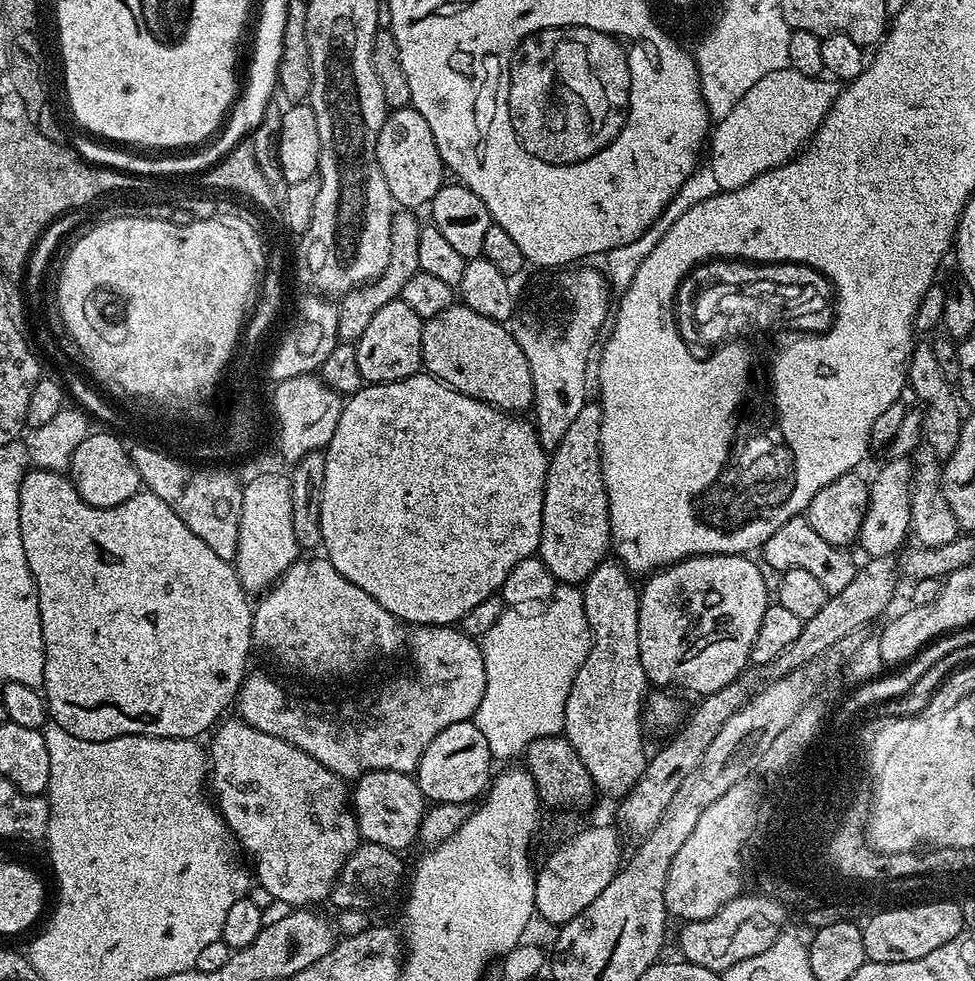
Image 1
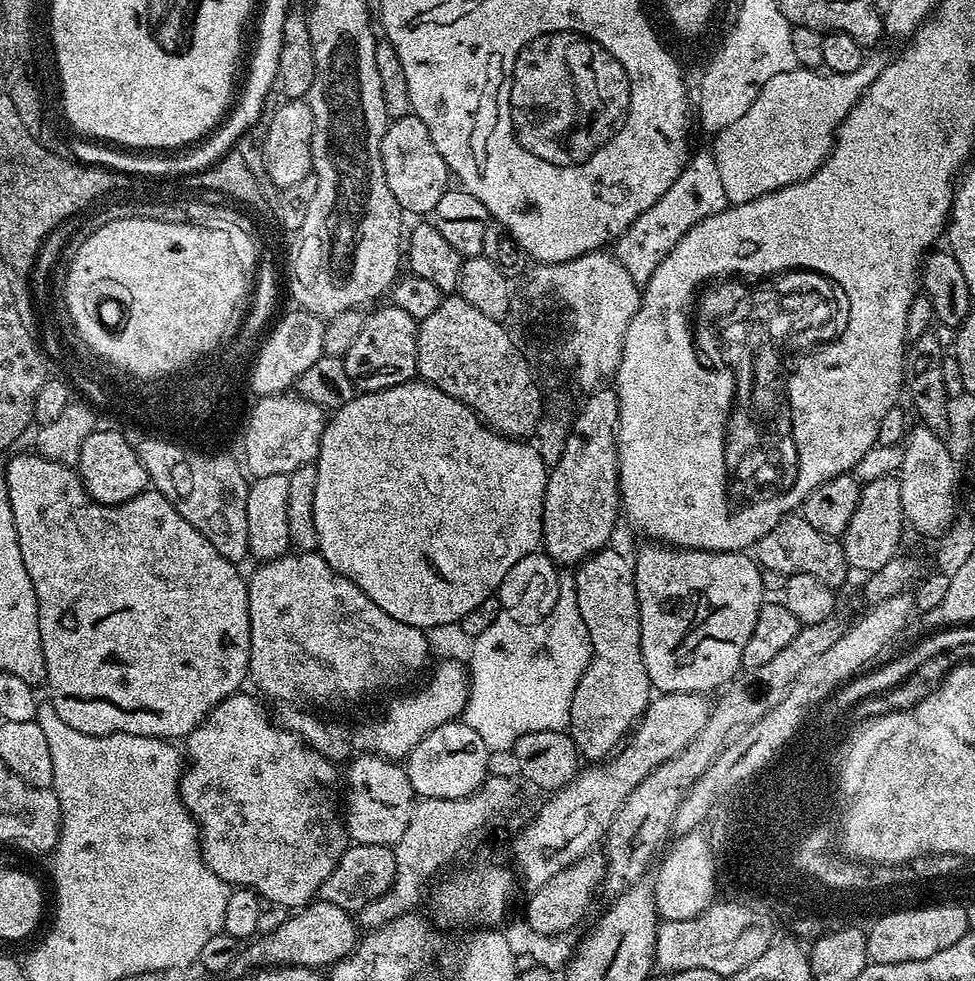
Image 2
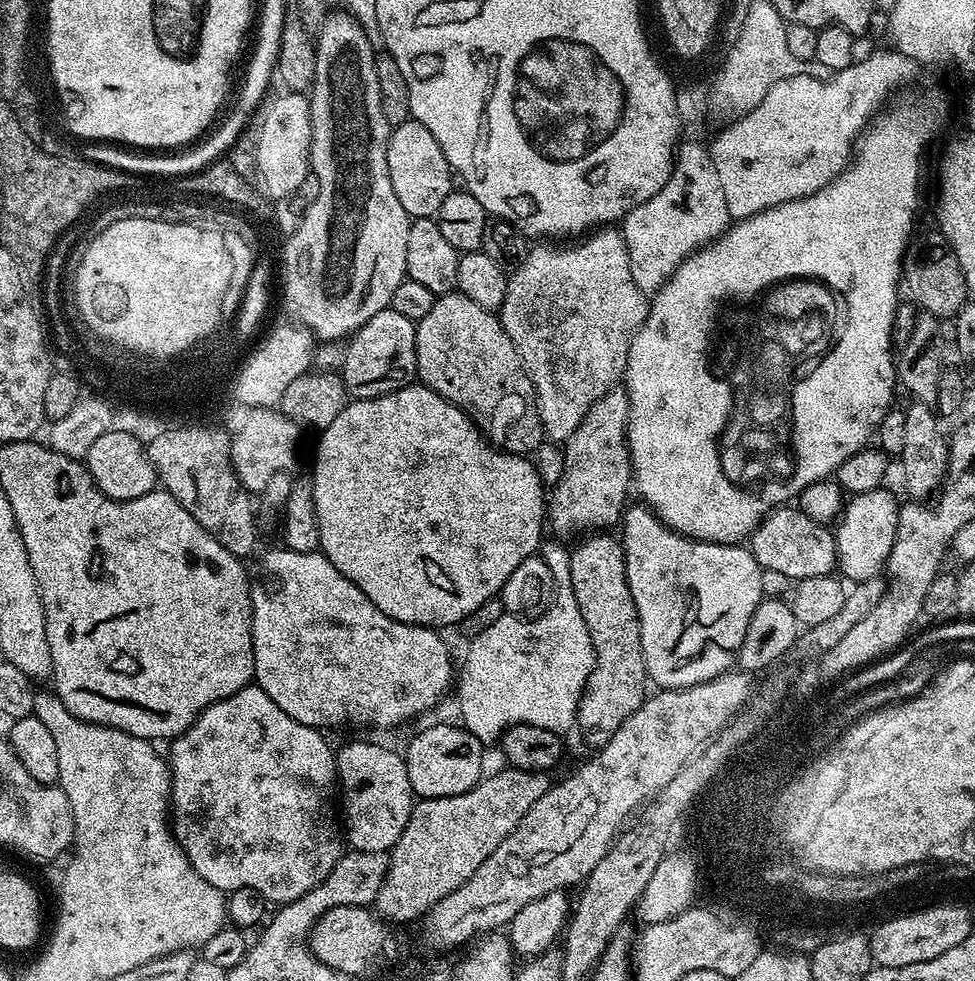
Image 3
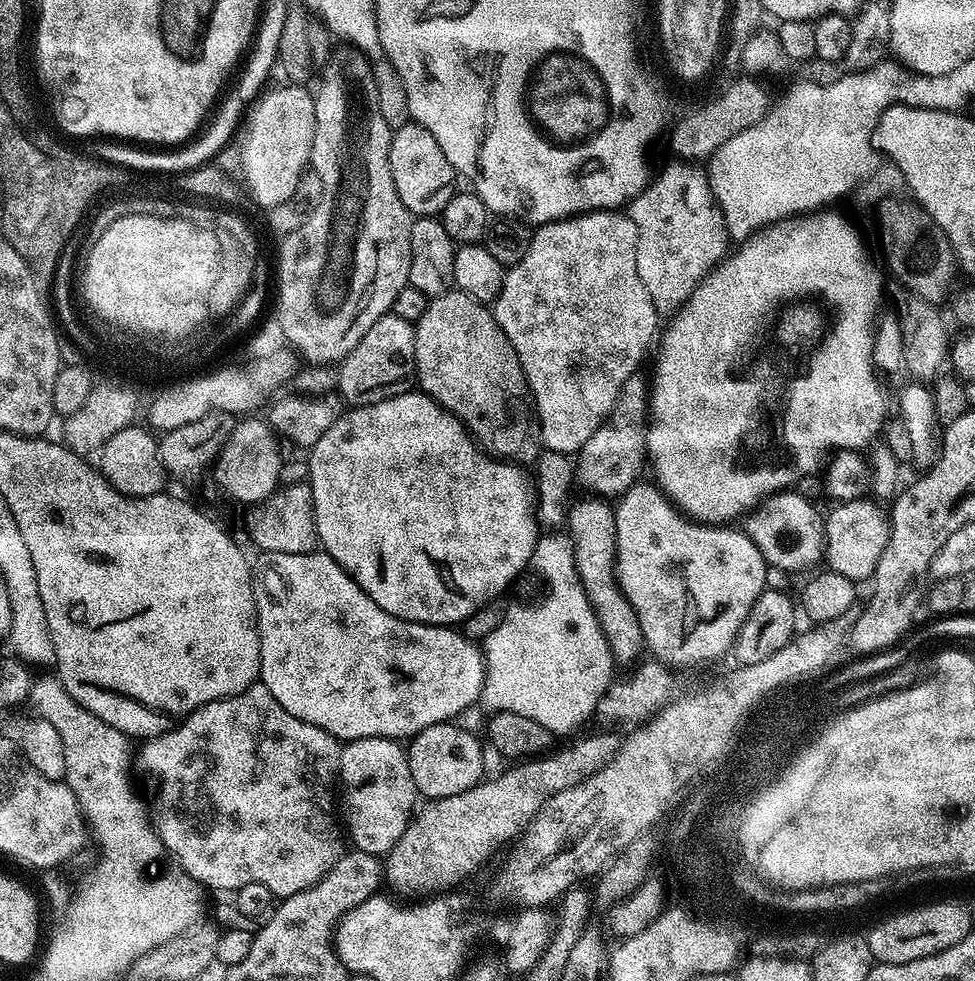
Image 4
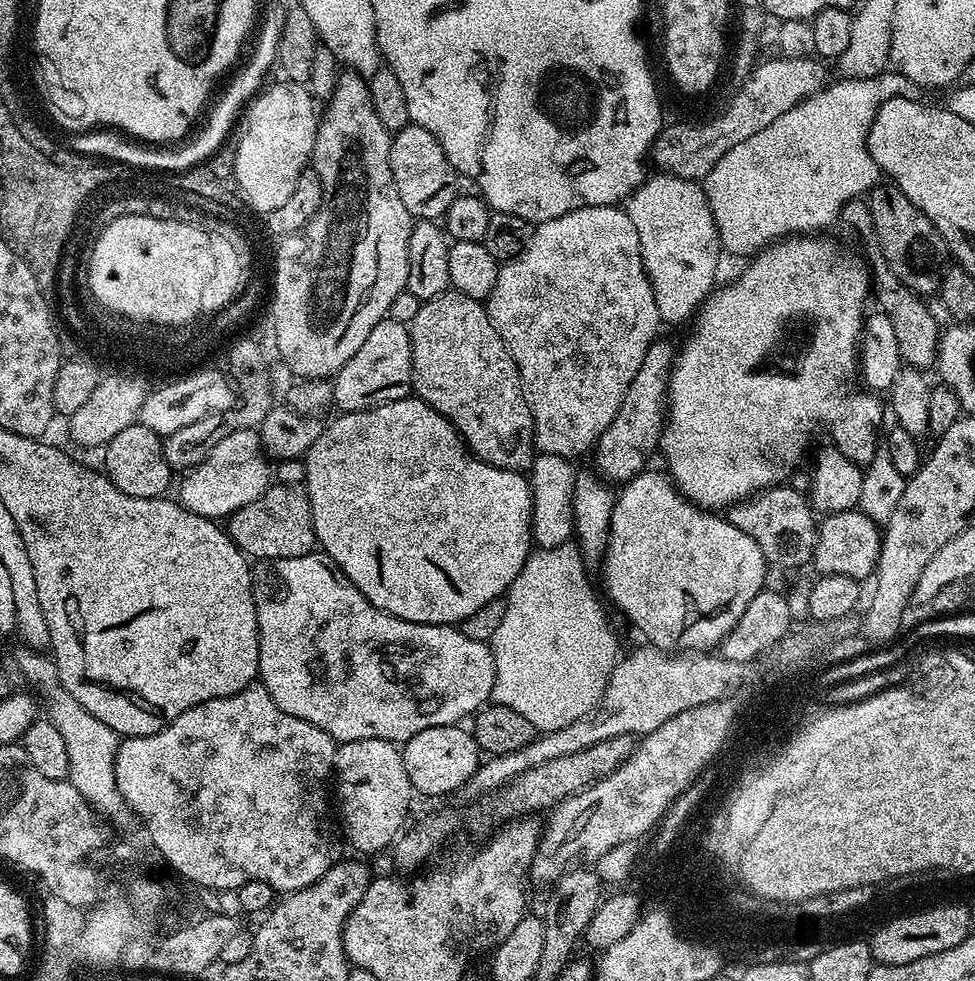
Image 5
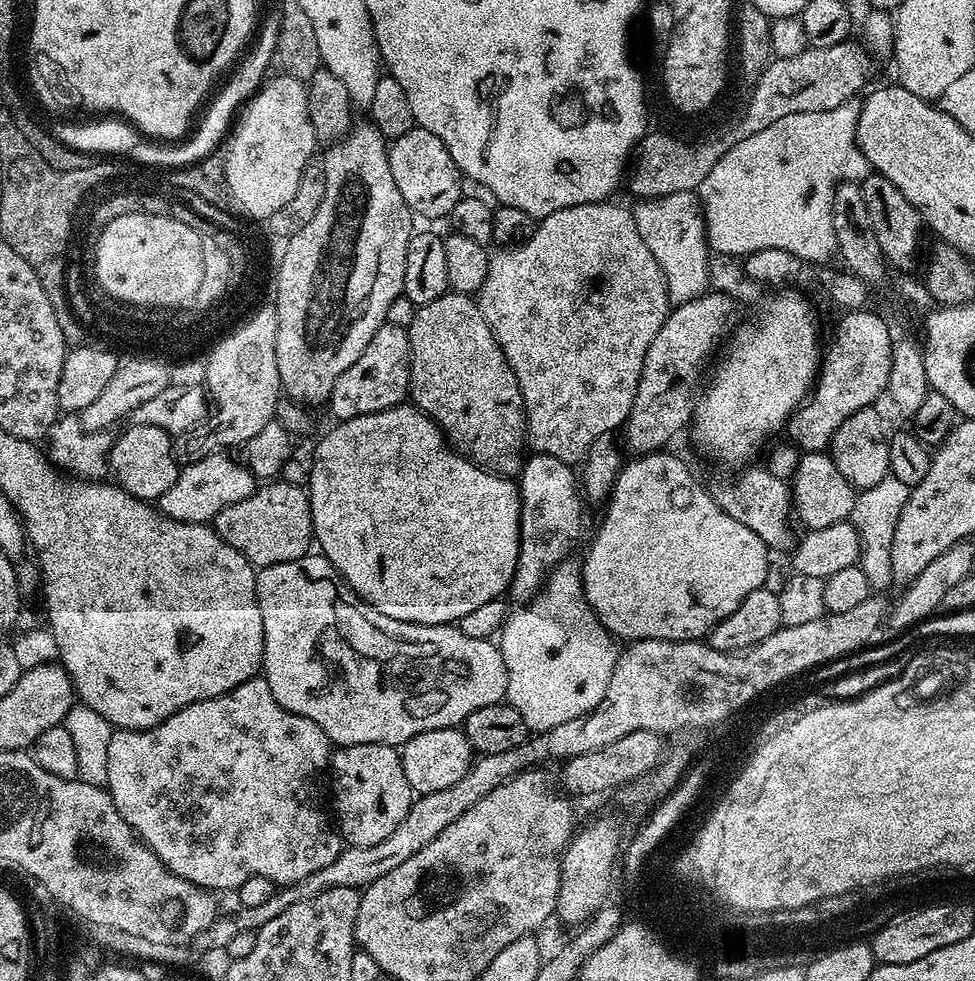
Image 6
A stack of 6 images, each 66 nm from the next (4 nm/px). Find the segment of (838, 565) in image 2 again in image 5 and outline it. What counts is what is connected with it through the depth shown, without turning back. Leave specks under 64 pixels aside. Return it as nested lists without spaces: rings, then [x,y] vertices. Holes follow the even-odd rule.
[[[790,486],[765,488],[751,498],[733,504],[727,509],[726,519],[738,526],[742,534],[750,534],[750,538],[758,542],[758,550],[762,550],[768,564],[777,564],[787,570],[793,570],[799,564],[807,565],[816,549],[818,520],[814,509],[805,493],[796,492]]]

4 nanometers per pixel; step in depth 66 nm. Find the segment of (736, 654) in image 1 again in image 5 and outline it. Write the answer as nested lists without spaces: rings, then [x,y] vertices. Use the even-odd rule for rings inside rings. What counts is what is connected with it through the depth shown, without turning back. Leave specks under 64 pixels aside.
[[[639,472],[615,497],[612,536],[602,561],[604,588],[651,647],[673,654],[708,652],[734,630],[746,606],[762,591],[766,561],[750,534],[742,534],[723,515],[715,516],[715,511],[697,508],[685,500],[676,484],[660,472]]]

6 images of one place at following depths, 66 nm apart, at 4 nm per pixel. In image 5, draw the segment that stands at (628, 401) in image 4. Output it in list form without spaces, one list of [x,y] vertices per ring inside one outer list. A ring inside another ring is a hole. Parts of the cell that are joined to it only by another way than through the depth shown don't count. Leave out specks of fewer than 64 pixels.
[[[663,338],[653,340],[652,345],[646,350],[646,358],[634,382],[630,382],[614,422],[610,422],[608,429],[596,439],[594,468],[605,481],[620,486],[634,479],[639,472],[645,471],[647,464],[644,463],[647,462],[648,455],[657,451],[658,434],[664,431],[666,423],[668,373],[672,371],[673,359],[674,348],[671,348]]]

